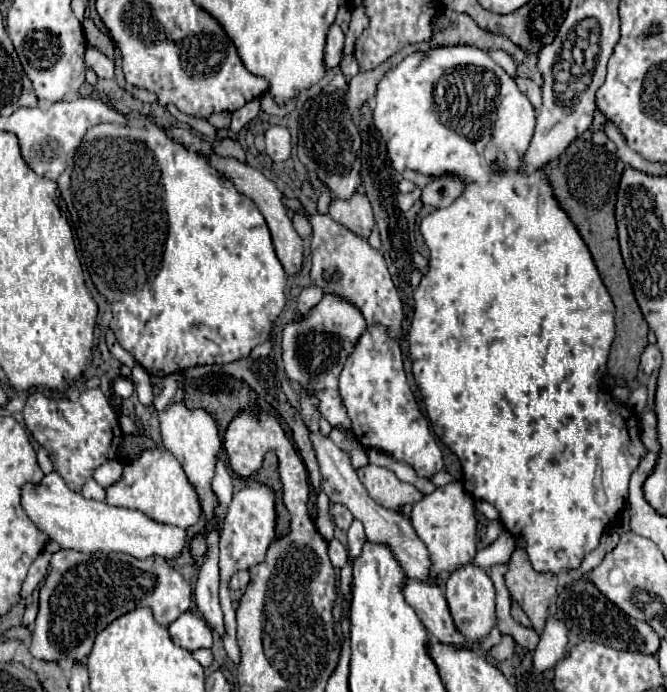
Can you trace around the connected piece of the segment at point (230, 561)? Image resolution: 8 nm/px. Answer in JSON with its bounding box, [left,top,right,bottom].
[219,484,277,664]

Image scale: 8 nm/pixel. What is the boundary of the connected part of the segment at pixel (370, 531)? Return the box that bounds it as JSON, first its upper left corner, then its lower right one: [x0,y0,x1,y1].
[299,390,443,586]

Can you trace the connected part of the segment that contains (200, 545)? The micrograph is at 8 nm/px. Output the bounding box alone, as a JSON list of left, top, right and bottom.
[191,534,205,566]

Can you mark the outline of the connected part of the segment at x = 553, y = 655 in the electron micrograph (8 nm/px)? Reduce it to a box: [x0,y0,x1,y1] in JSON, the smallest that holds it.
[533,618,567,672]

